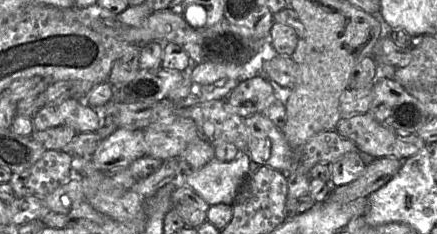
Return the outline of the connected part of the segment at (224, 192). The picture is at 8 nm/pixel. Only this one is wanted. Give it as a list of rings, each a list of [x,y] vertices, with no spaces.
[[[240,152],[232,161],[213,158],[200,169],[187,175],[185,185],[194,190],[210,206],[233,204],[241,184],[249,175],[250,157]]]

